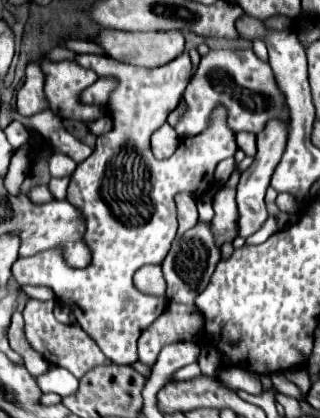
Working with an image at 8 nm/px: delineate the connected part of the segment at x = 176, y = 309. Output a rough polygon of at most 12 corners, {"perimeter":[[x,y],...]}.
{"perimeter":[[170,301],[138,339],[152,367],[164,345],[198,339],[198,309]]}

